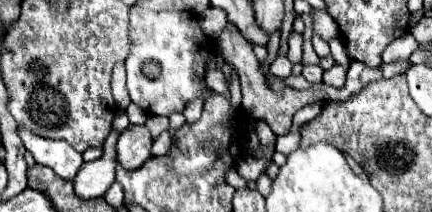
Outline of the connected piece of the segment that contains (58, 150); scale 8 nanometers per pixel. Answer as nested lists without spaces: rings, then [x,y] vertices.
[[[18,128],[18,134],[20,134],[26,150],[30,150],[30,154],[34,156],[34,160],[38,164],[52,168],[64,180],[74,180],[76,172],[80,170],[80,166],[84,162],[80,152],[76,152],[70,144],[66,144],[62,140],[40,138],[38,134],[34,134],[26,128]]]

